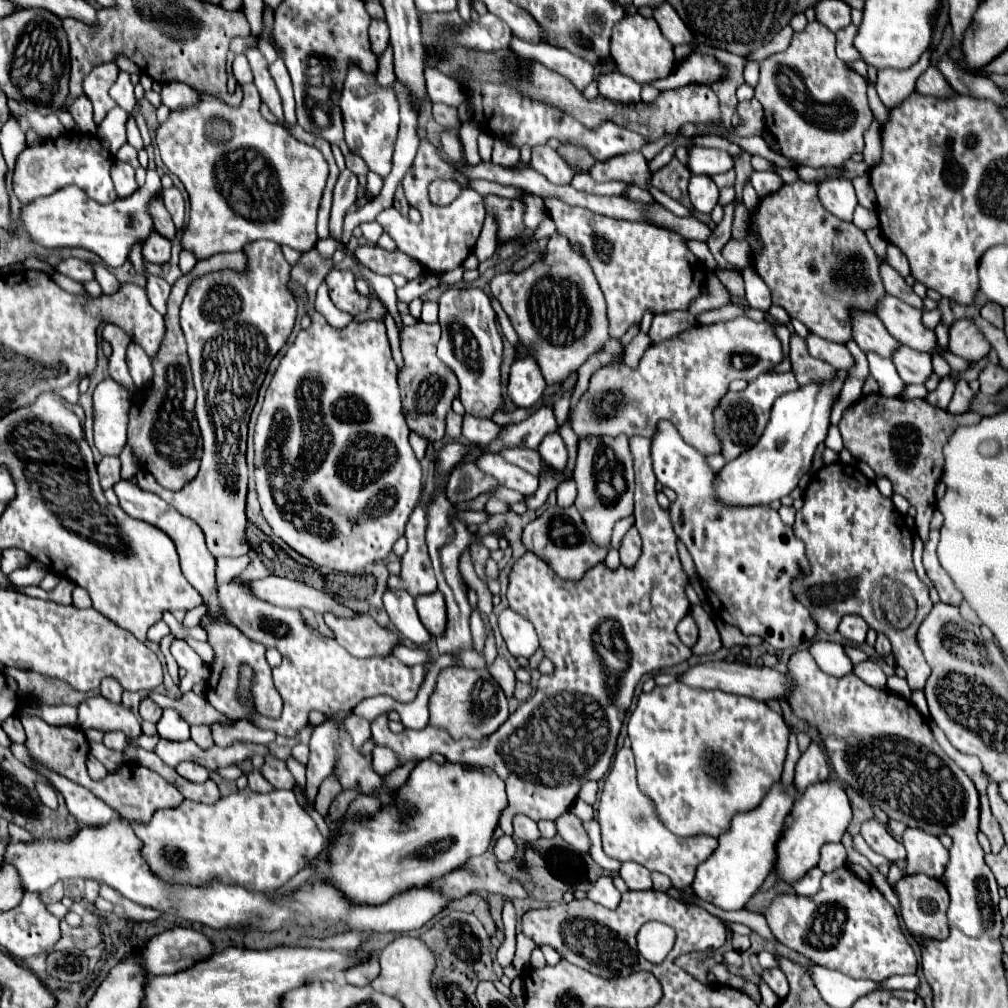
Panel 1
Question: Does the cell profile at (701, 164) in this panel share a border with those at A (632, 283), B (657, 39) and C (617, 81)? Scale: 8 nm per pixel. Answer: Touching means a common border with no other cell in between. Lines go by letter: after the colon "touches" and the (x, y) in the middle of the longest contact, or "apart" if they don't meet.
A: apart
B: apart
C: apart

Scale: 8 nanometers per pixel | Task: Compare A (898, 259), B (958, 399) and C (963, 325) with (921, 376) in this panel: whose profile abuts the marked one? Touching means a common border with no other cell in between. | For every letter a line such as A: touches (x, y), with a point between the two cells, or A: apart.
A: apart
B: apart
C: apart

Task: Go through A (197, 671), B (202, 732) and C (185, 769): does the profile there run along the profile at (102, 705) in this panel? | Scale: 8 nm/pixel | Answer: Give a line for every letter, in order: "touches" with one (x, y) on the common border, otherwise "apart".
A: apart
B: apart
C: apart

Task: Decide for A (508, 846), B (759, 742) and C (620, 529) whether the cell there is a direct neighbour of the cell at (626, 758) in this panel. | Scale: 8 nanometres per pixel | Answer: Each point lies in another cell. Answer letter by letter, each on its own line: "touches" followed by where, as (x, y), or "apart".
A: apart
B: touches (654, 806)
C: apart

